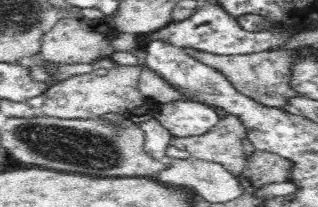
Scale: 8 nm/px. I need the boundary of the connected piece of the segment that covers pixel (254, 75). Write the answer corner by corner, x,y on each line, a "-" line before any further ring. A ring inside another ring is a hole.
182,47
183,50
194,50
194,59
200,64
210,66
220,72
225,80
232,86
238,86
238,92
248,96
266,107
274,107
289,111
290,96
299,94
292,89
291,80
289,80
291,63
293,62
293,52
290,50
276,50
275,52
263,51
248,55
238,55
224,57
211,53
204,53
196,48

